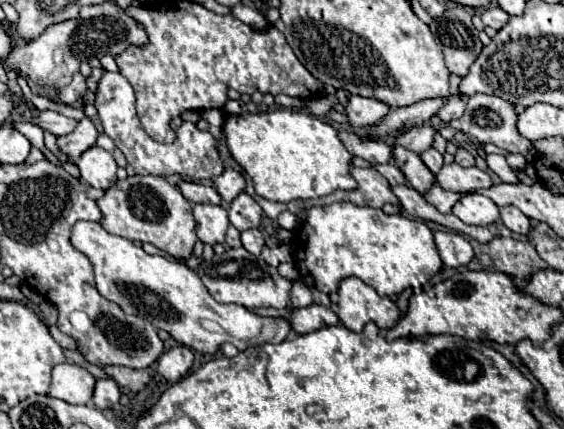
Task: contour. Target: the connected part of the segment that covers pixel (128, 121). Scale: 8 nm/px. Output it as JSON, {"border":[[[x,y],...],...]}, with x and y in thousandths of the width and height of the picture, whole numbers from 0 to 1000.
{"border":[[[186,166],[183,179],[172,193],[172,221],[179,235],[168,235],[176,277],[183,287],[186,315],[193,315],[204,338],[218,352],[222,371],[239,389],[239,403],[246,408],[324,408],[342,422],[353,417],[378,417],[395,403],[395,375],[385,352],[385,329],[371,305],[353,305],[342,287],[324,287],[314,301],[314,324],[307,333],[282,333],[268,324],[257,301],[246,287],[246,273],[239,263],[239,212],[232,193],[211,170]]]}

